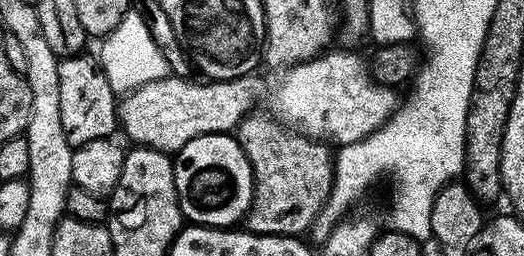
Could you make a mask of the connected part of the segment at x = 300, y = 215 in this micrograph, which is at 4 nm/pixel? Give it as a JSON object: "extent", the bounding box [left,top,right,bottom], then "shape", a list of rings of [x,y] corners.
{"extent":[237,121,337,237],"shape":[[[244,121],[239,124],[237,128],[237,138],[239,143],[243,147],[243,152],[247,155],[247,160],[251,162],[251,171],[255,174],[255,198],[253,200],[253,206],[249,212],[249,223],[252,228],[260,235],[289,235],[292,237],[303,237],[303,234],[311,227],[311,222],[315,219],[315,214],[319,211],[319,206],[326,201],[327,195],[332,194],[333,182],[331,183],[331,178],[336,178],[337,167],[333,162],[333,155],[331,155],[327,150],[329,150],[328,144],[323,141],[316,141],[314,138],[308,137],[309,139],[298,139],[295,135],[289,135],[293,133],[284,133],[282,130],[274,131],[267,123],[251,123],[252,121]]]}

